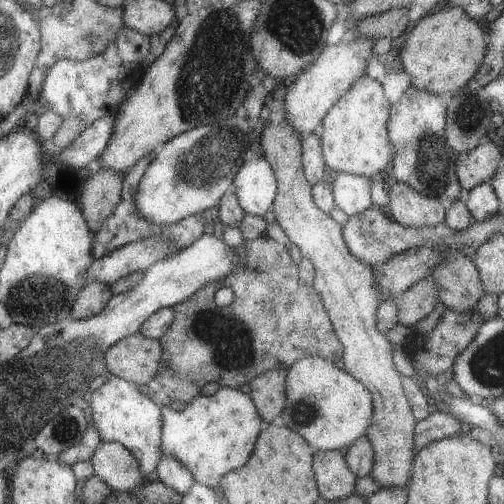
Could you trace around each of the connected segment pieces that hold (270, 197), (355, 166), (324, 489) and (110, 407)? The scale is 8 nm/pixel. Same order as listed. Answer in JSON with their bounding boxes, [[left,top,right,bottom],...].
[[233,156,277,216],[301,74,395,186],[313,452,357,502],[88,376,163,478]]

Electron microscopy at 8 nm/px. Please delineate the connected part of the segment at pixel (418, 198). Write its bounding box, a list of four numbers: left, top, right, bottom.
[389,181,451,227]

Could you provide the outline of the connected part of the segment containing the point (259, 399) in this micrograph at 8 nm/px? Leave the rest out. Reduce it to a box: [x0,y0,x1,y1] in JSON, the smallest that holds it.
[250,368,287,424]

